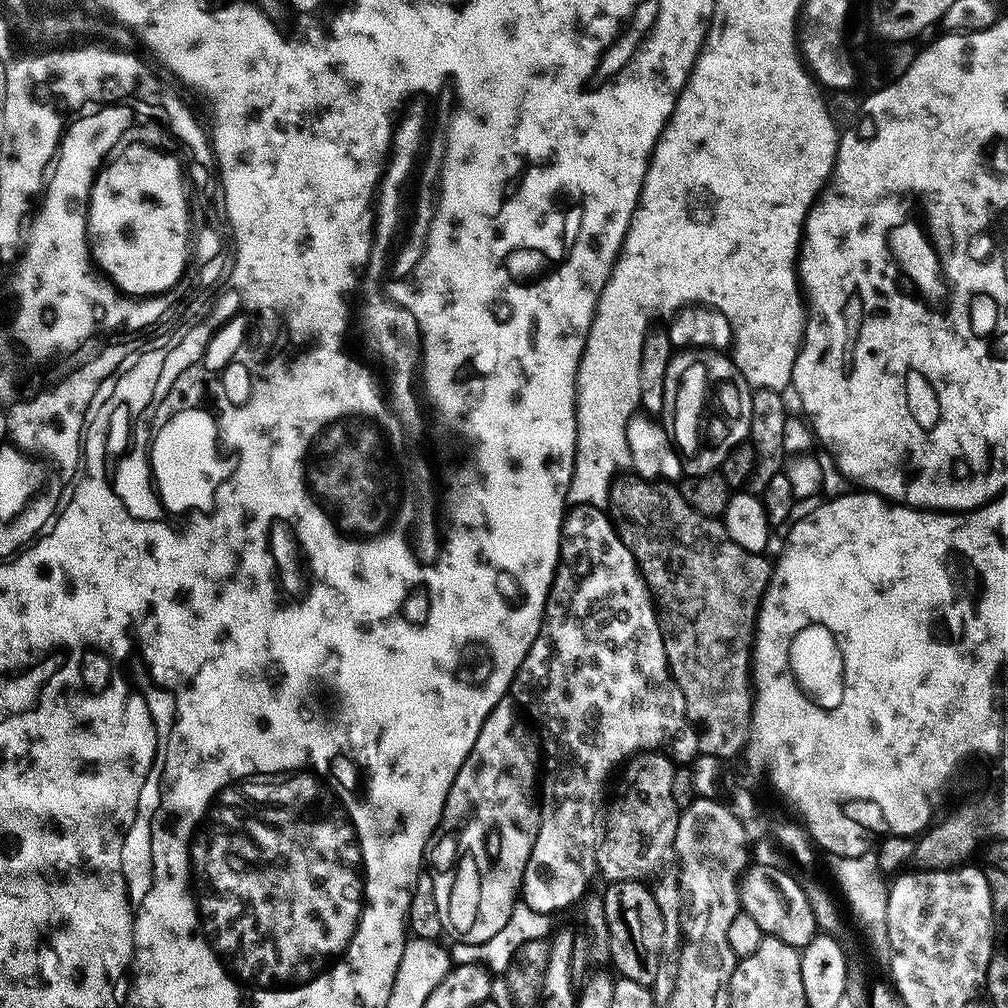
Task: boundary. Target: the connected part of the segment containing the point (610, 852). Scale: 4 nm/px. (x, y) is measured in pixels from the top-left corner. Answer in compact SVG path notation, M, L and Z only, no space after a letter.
M657 750L637 755L628 766L624 797L613 808L611 805L604 838L596 855L596 866L599 875L605 876L605 881L608 882L617 880L653 882L652 880L660 880L672 872L672 876L666 877L660 884L660 890L658 888L655 893L660 913L664 916L664 954L660 957L658 974L650 987L653 997L663 1002L674 990L674 982L678 978L680 961L678 949L682 943L682 900L676 889L677 877L673 875L678 864L676 835L678 818L682 811L674 802L674 774L677 765L671 756Z

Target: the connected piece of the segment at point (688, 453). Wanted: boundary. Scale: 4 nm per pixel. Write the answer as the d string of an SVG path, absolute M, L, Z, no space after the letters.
M720 354L701 356L704 356L701 360L686 365L680 376L672 428L670 426L675 447L683 460L684 476L705 476L707 472L717 471L726 454L750 436L753 389L731 359L723 360Z

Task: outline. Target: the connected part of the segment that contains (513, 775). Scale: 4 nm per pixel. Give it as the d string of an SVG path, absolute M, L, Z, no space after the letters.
M507 699L500 700L494 710L486 718L482 730L478 734L478 742L474 742L474 750L462 762L462 770L454 778L450 786L450 794L444 803L444 813L440 819L440 827L430 844L430 871L434 878L434 902L438 902L438 918L442 918L442 926L445 933L456 940L465 940L468 944L484 944L487 940L492 940L508 924L508 919L512 916L512 907L518 904L518 893L524 883L524 871L526 862L532 853L534 838L538 838L538 826L540 825L540 806L538 803L538 773L542 768L542 748L538 743L538 736L527 723L520 721L517 705Z

